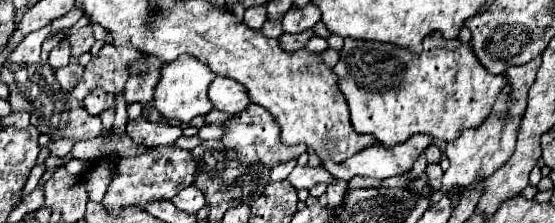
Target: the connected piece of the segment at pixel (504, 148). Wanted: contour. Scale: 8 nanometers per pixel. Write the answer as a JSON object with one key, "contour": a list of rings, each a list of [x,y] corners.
{"contour":[[[489,116],[483,126],[475,130],[465,130],[455,142],[449,142],[445,150],[449,150],[449,170],[445,172],[445,178],[449,180],[449,192],[453,190],[453,184],[469,186],[477,180],[477,176],[491,176],[503,162],[513,154],[517,130],[521,126],[521,118],[499,118]]]}

